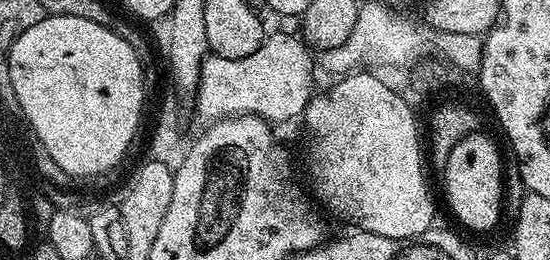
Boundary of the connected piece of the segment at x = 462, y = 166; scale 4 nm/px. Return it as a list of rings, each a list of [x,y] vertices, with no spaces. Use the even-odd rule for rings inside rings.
[[[484,131],[471,133],[456,144],[454,151],[450,151],[442,177],[448,205],[466,228],[484,233],[499,223],[505,208],[505,166],[500,165],[500,153]]]

